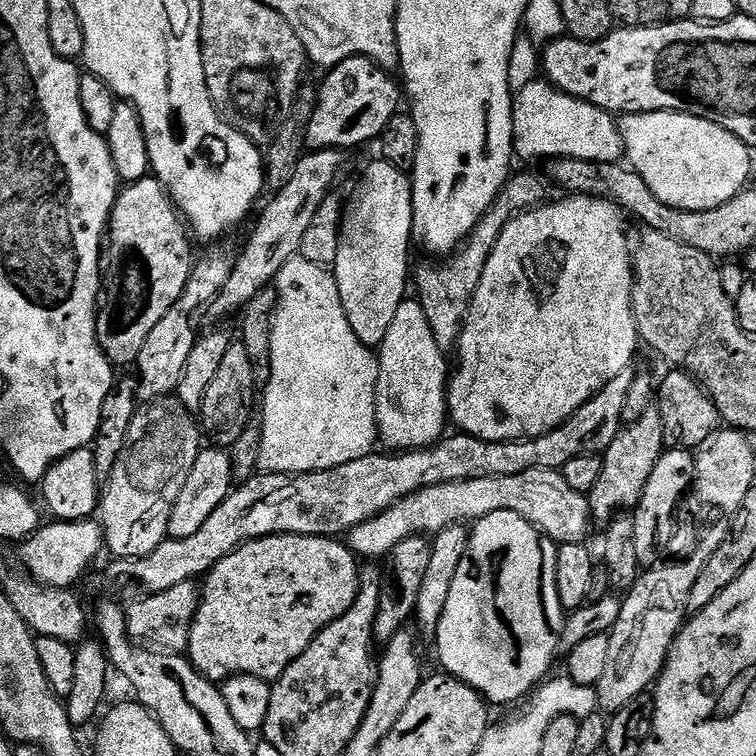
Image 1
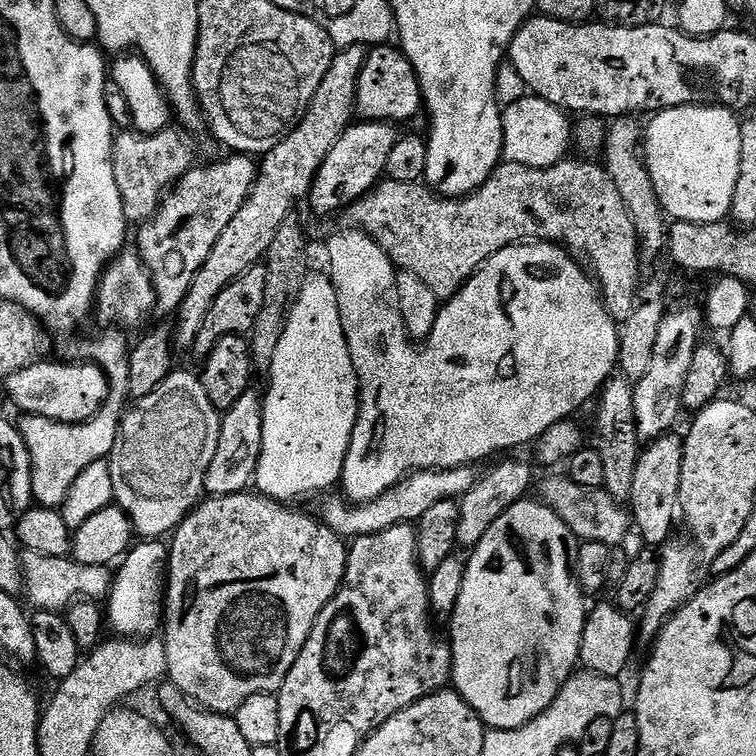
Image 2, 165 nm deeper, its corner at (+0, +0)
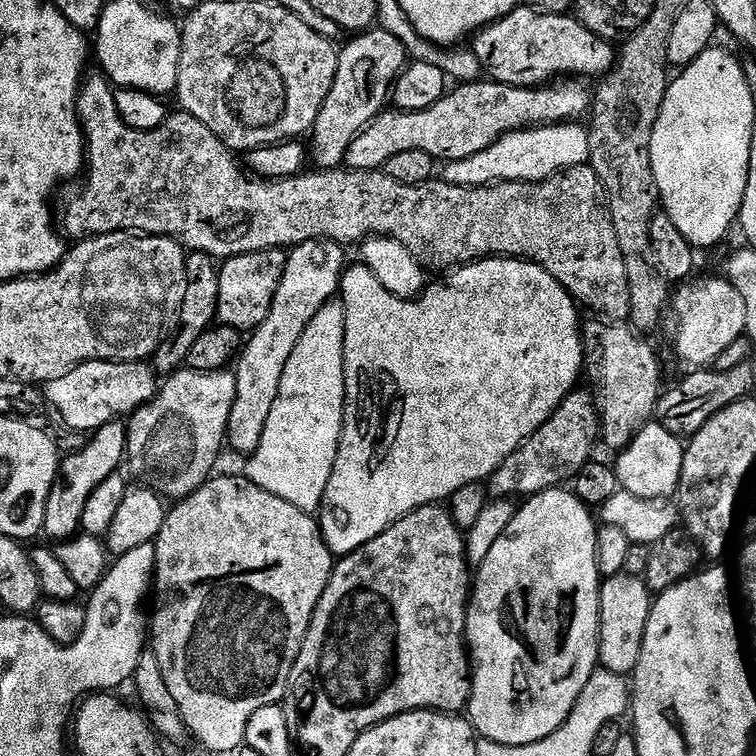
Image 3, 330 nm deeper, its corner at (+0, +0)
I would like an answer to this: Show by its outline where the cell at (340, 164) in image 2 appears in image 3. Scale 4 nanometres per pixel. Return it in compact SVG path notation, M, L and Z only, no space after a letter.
M560 78L547 86L538 88L515 88L509 84L498 84L495 82L477 82L474 84L461 84L453 87L442 99L434 102L426 110L417 112L402 112L399 110L385 110L375 116L372 121L363 128L350 142L346 150L346 158L343 162L345 169L353 172L375 172L383 169L384 163L394 154L403 154L405 150L426 150L434 158L445 156L445 161L465 160L471 155L480 154L487 147L492 146L498 139L511 132L523 128L534 128L536 125L567 124L581 119L580 115L587 113L592 107L594 99L593 89L588 89L583 79Z

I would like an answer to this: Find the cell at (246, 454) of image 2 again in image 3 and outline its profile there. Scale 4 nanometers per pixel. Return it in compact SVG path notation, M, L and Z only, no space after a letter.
M311 240L291 249L278 294L274 294L270 314L266 314L266 322L252 329L238 353L234 364L236 397L230 410L226 444L229 449L241 452L244 458L251 457L262 442L262 430L266 430L270 410L274 410L279 401L278 390L282 386L284 367L286 362L290 362L290 354L294 354L302 330L310 324L310 318L340 291L340 278L346 267L344 252L345 249L332 240Z

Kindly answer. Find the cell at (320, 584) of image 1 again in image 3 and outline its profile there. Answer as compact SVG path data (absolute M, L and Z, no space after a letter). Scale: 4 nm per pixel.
M213 475L194 494L175 505L176 508L167 513L162 522L162 530L155 538L156 570L154 573L154 600L156 596L157 612L150 616L150 651L158 658L158 666L162 666L162 678L166 678L166 686L171 697L177 703L177 710L188 727L191 739L197 740L204 748L212 752L232 752L244 744L246 726L250 726L250 718L254 718L262 706L280 704L288 690L288 676L292 672L294 662L302 650L302 642L308 633L314 610L322 598L332 577L334 557L324 547L320 537L320 525L309 513L298 506L262 490L255 479L247 475L219 476Z

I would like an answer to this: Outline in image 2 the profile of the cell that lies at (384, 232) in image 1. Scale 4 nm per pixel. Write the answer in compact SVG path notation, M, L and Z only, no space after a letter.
M348 226L345 232L332 236L328 240L328 268L332 285L338 296L338 314L342 318L342 330L354 362L354 370L360 387L360 413L350 438L350 450L346 454L344 469L340 475L342 492L353 504L365 504L390 490L410 472L425 472L435 468L457 468L463 464L479 465L479 460L487 456L499 457L508 454L511 448L531 445L539 436L546 434L550 426L575 417L576 411L587 400L595 401L598 393L609 380L613 379L620 359L620 329L617 321L604 308L604 301L598 291L598 285L567 248L556 242L525 242L511 244L509 248L498 250L480 267L462 286L462 290L441 307L436 315L434 330L430 330L427 340L414 342L408 335L398 310L396 293L396 273L398 271L392 259L378 247L367 234L355 226Z

